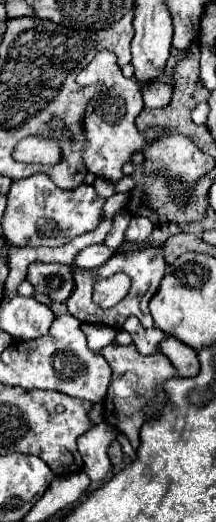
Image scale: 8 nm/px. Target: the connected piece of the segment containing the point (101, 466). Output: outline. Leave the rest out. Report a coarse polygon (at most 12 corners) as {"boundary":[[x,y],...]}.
{"boundary":[[102,421],[78,439],[84,471],[104,481],[112,469],[108,445],[116,427]]}

